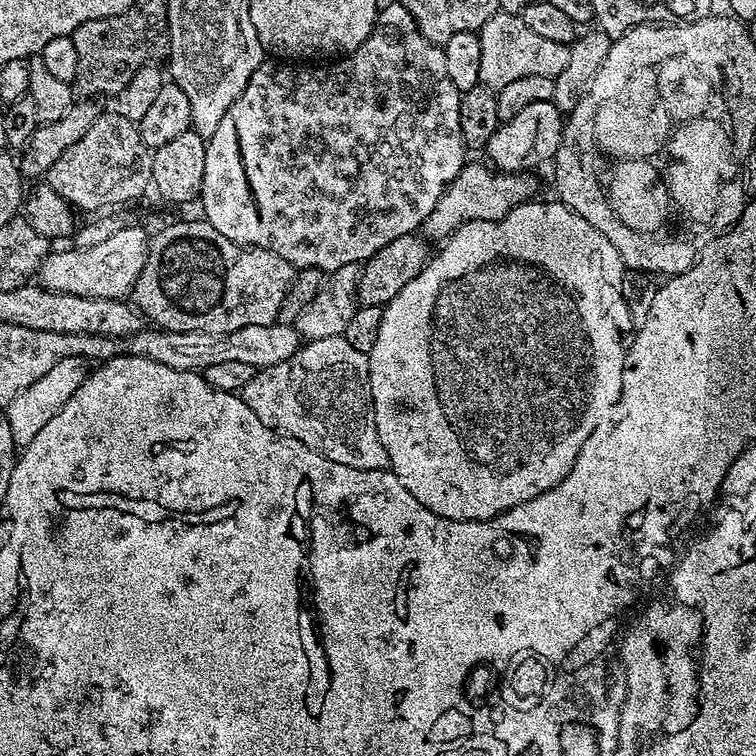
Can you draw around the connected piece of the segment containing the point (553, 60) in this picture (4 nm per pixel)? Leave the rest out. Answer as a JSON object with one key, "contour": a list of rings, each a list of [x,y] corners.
{"contour":[[[496,11],[480,28],[482,42],[482,63],[480,65],[480,83],[485,88],[498,90],[514,82],[517,78],[530,78],[530,74],[556,77],[562,74],[566,61],[570,58],[569,45],[562,42],[550,42],[541,38],[535,30],[530,30],[520,15]]]}

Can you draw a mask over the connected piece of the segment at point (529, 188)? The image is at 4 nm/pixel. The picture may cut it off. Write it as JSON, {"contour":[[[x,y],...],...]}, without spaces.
{"contour":[[[465,163],[464,169],[444,187],[442,198],[438,198],[434,210],[430,210],[423,222],[425,241],[443,242],[455,234],[462,224],[471,220],[501,220],[512,208],[529,203],[540,188],[531,171],[501,172],[484,164]]]}

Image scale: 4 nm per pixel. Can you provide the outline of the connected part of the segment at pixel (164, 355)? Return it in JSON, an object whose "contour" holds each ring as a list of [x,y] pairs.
{"contour":[[[275,323],[270,326],[242,326],[226,334],[202,334],[201,332],[166,332],[155,326],[136,332],[130,338],[131,355],[145,356],[154,362],[162,362],[174,370],[200,372],[206,366],[218,362],[246,362],[258,370],[274,366],[274,362],[284,362],[300,349],[301,336],[293,325]]]}

